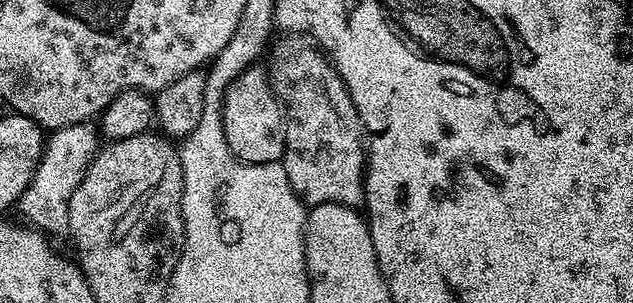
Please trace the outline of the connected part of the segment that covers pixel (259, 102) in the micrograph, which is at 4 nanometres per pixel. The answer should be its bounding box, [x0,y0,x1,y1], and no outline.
[222,71,286,164]

